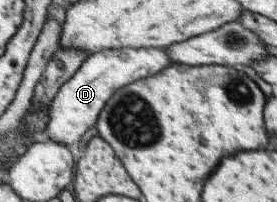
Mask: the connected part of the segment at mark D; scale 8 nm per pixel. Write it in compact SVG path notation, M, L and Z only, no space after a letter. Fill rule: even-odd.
M122 47L102 50L90 54L76 74L64 82L56 98L52 100L50 121L44 137L56 142L72 145L72 143L85 143L90 134L90 127L97 127L100 112L108 105L112 98L124 85L138 81L140 77L150 77L160 73L168 63L167 51L160 47Z

